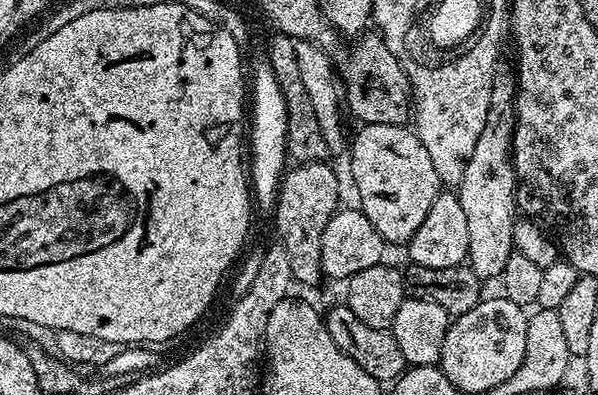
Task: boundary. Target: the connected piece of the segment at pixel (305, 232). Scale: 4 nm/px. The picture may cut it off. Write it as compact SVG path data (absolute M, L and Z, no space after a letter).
M326 161L301 162L291 167L284 173L279 184L279 196L275 200L273 217L275 217L275 230L279 233L278 245L282 246L285 256L289 256L291 277L296 283L303 286L315 286L319 281L324 281L325 275L321 268L321 236L325 232L325 224L329 224L336 210L340 209L339 183L340 175L335 175L335 170L327 166Z

